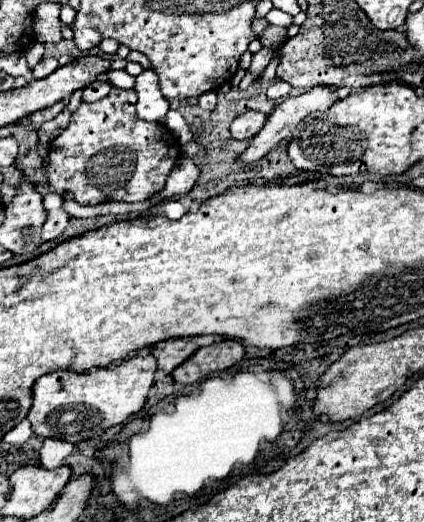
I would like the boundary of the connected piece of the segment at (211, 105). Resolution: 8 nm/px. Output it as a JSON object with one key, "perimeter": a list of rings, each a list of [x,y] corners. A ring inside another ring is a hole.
{"perimeter":[[[209,91],[209,93],[201,93],[197,97],[197,105],[201,109],[207,109],[207,111],[213,111],[215,109],[215,103],[217,103],[217,93],[215,91]]]}

